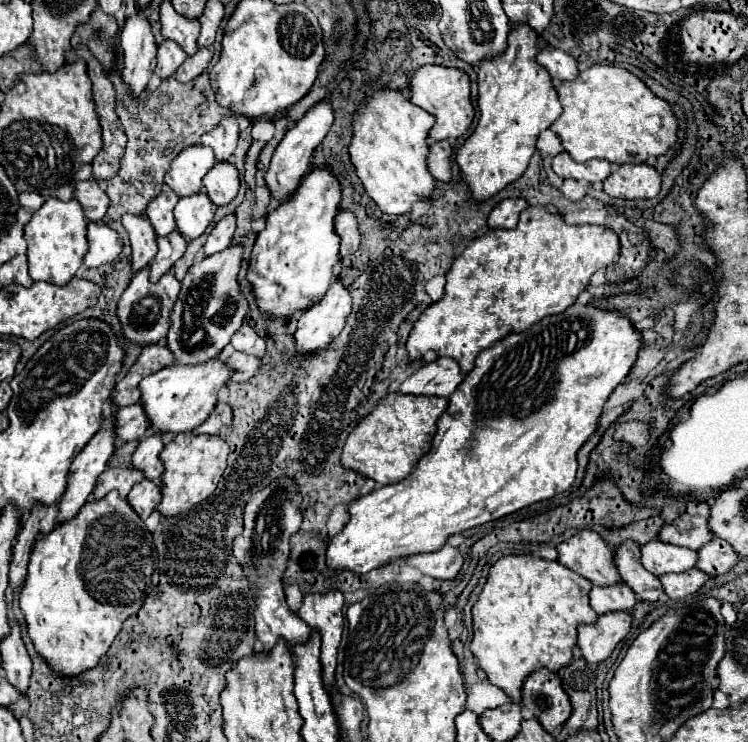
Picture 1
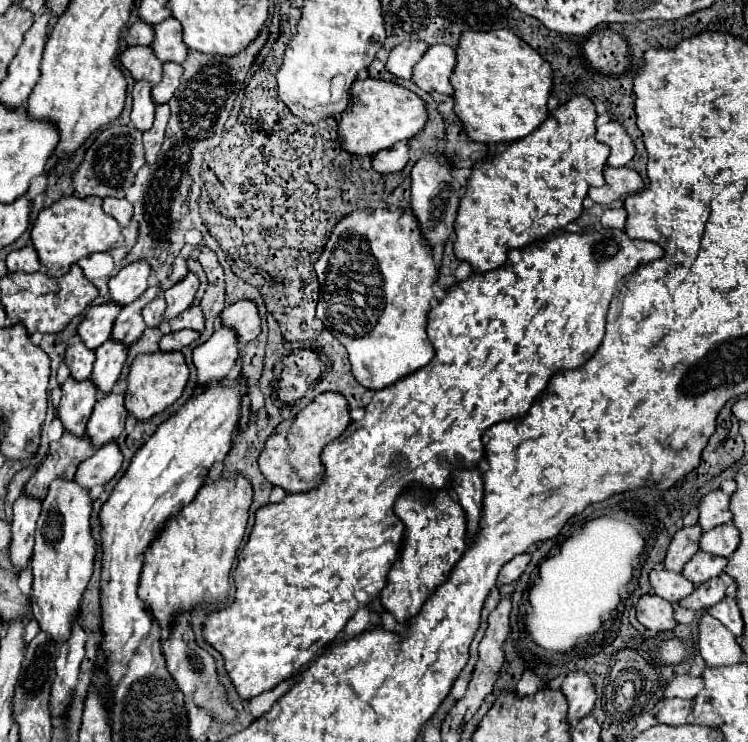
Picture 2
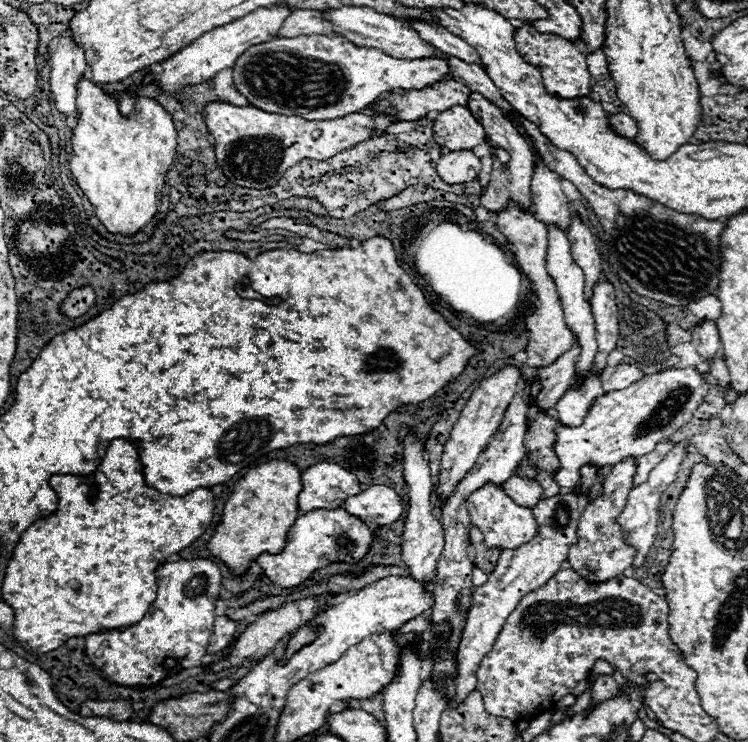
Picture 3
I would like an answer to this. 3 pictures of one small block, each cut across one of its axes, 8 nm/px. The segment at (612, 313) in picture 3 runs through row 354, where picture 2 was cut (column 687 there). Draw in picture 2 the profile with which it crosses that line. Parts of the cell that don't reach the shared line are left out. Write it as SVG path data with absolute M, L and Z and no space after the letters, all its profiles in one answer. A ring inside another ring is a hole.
M714 578L714 580L708 580L706 584L698 584L696 590L690 596L686 596L684 600L680 600L678 604L682 608L690 608L698 612L698 610L710 608L712 604L720 602L724 596L726 596L726 586L722 578Z

